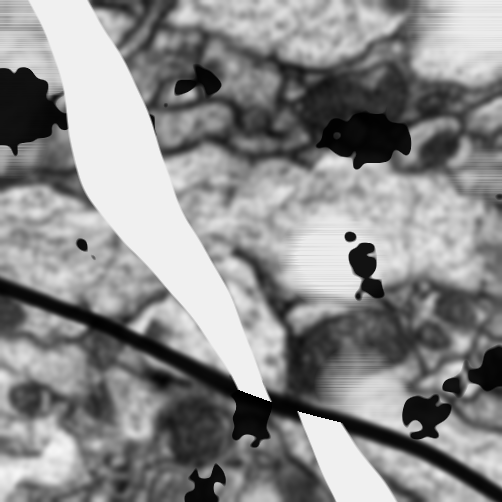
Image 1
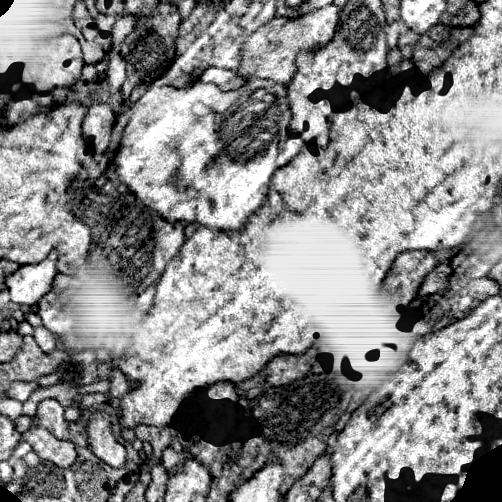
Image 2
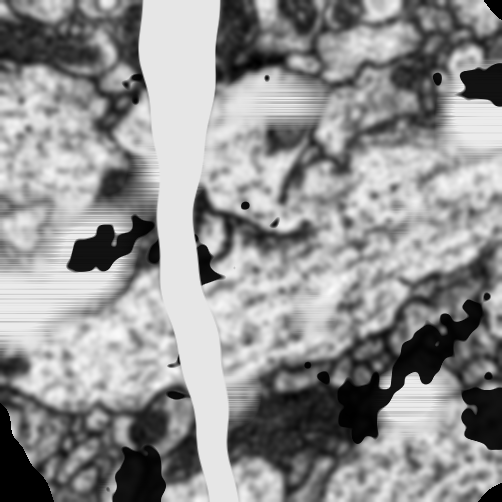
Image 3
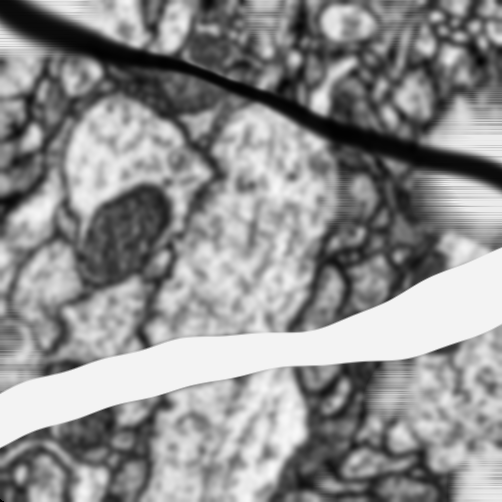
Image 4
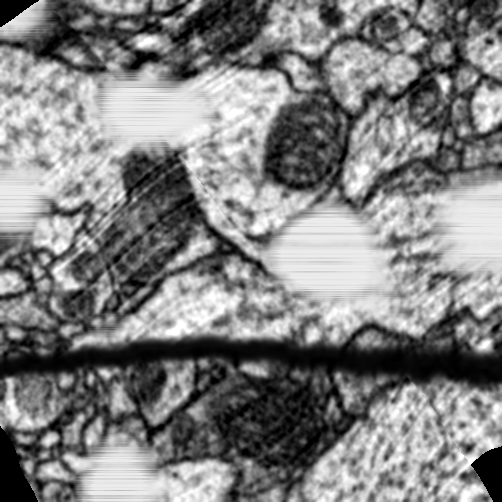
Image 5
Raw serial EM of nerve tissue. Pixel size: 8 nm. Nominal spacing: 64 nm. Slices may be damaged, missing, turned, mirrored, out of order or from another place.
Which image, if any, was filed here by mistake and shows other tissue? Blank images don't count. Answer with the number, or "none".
none

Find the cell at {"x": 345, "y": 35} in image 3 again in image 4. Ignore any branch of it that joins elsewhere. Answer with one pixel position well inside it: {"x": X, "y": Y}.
{"x": 45, "y": 283}

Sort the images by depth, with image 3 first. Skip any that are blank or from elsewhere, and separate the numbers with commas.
3, 1, 5, 2, 4

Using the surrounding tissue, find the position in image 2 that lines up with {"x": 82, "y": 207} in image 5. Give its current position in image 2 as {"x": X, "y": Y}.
{"x": 48, "y": 253}

